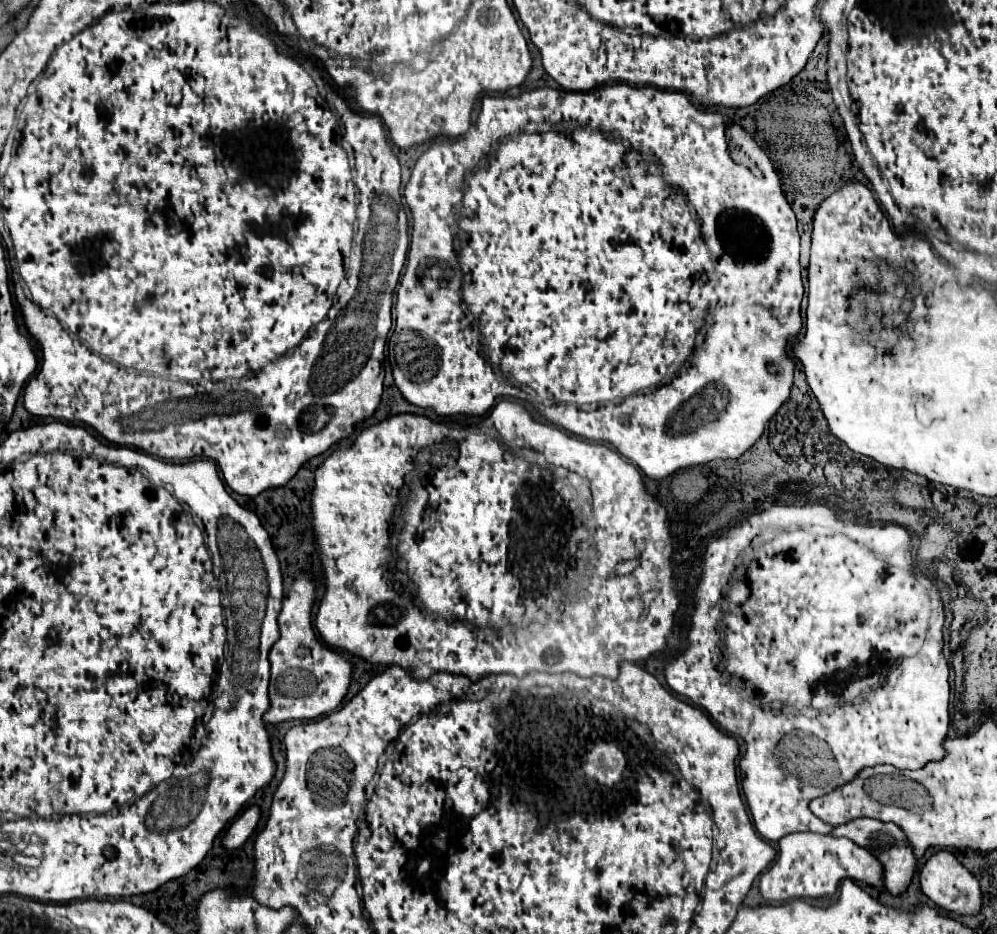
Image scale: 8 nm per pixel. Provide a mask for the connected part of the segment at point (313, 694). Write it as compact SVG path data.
M297 576L291 590L283 600L283 610L279 614L281 636L269 652L271 662L271 684L269 700L271 708L265 712L263 720L277 724L285 720L313 720L331 710L335 710L347 688L351 684L351 662L323 646L311 626L311 604L315 600L313 582L309 576Z

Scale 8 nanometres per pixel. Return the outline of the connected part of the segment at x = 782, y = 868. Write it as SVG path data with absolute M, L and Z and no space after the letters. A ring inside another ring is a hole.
M793 832L779 840L779 856L775 864L761 876L759 890L765 900L793 900L801 896L821 898L833 894L843 878L873 884L883 888L881 864L865 848L859 848L847 838L833 838L809 832Z

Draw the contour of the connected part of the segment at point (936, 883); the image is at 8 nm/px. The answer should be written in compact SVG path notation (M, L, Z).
M939 850L927 858L927 862L919 870L921 890L941 908L955 914L975 914L981 908L981 890L979 880L949 852Z

